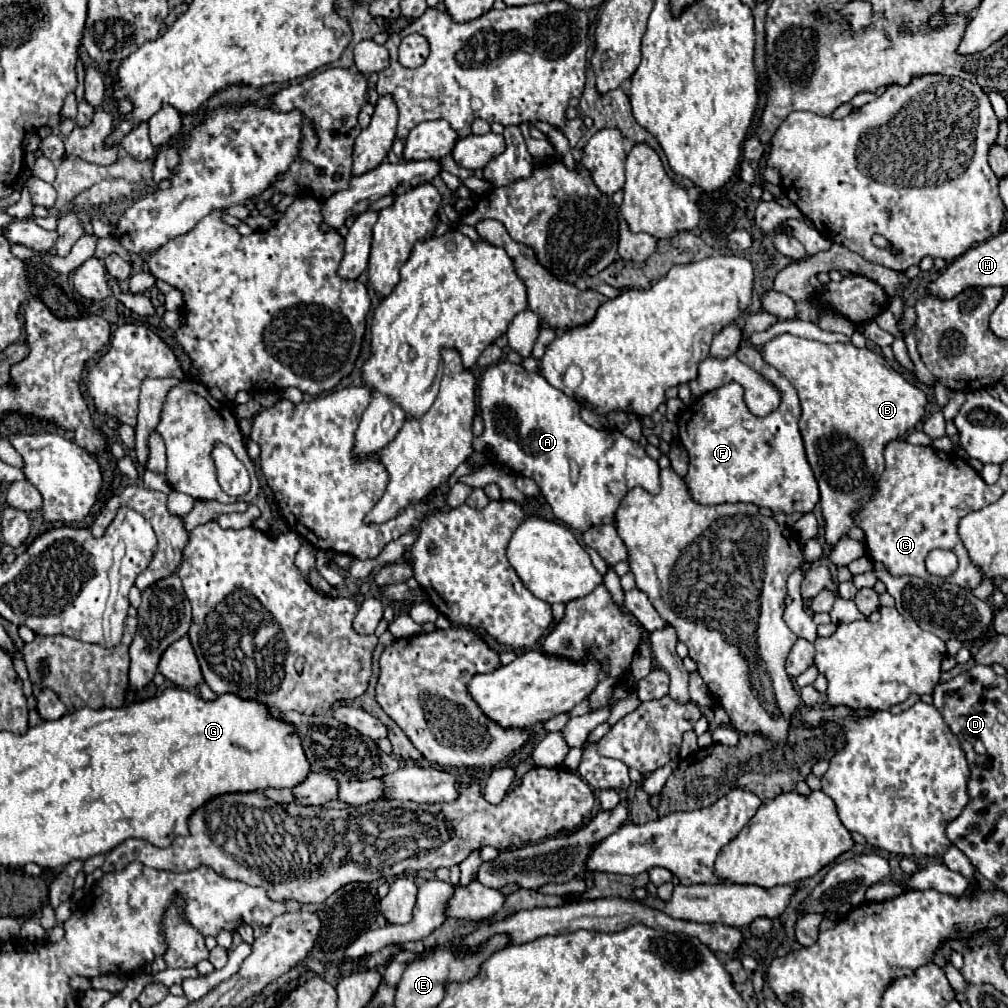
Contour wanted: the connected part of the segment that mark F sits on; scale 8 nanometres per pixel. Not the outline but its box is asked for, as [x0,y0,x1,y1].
[681,346,819,514]

